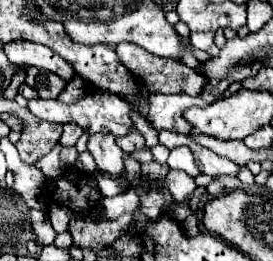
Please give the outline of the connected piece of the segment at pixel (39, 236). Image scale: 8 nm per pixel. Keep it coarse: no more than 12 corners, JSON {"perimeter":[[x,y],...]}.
{"perimeter":[[32,209],[32,229],[36,241],[48,245],[56,231],[48,213]]}

